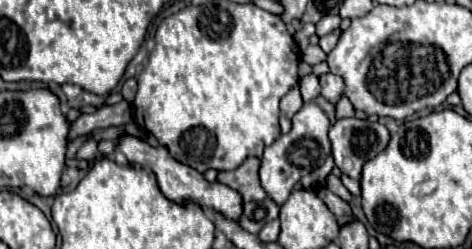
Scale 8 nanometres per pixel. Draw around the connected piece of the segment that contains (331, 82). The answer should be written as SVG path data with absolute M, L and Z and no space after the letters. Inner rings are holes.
M323 74L319 76L319 84L321 84L321 94L329 100L329 102L337 102L343 94L343 78L337 74Z

